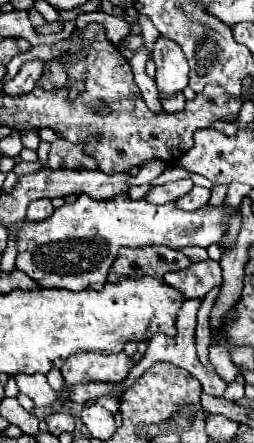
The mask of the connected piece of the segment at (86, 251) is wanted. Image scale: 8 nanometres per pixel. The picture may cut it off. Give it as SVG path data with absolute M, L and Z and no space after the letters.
M82 194L74 204L56 208L46 222L24 222L22 234L18 234L16 268L44 288L102 290L108 270L122 246L168 246L174 250L188 246L208 248L210 244L220 242L230 220L238 214L238 208L226 204L206 204L194 212L186 212L178 208L176 202L156 206L146 198L132 200L128 194L118 194L114 202L98 202Z

